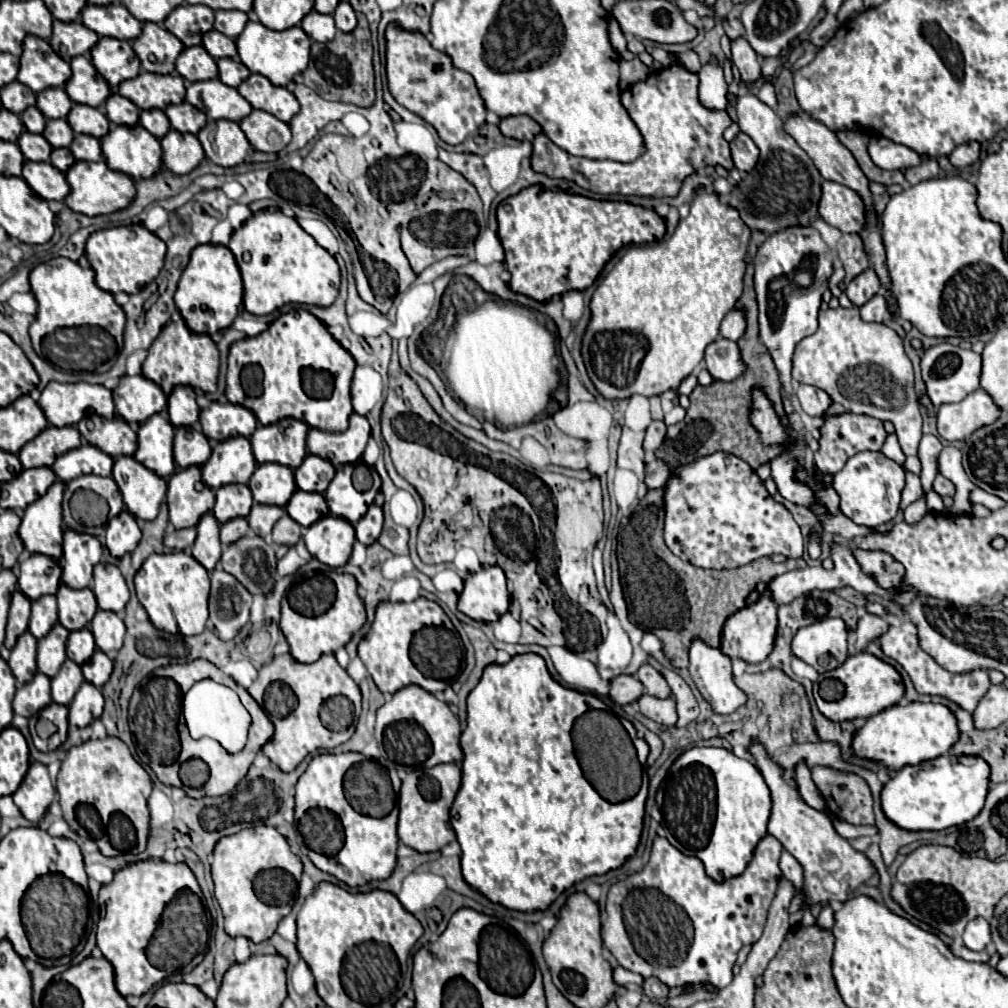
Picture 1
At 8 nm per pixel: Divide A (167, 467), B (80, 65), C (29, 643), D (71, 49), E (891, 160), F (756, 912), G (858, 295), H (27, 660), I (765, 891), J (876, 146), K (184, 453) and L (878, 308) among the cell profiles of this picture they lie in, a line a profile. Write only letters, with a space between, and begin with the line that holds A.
A
B
C H
D
E J
F I
G
K
L

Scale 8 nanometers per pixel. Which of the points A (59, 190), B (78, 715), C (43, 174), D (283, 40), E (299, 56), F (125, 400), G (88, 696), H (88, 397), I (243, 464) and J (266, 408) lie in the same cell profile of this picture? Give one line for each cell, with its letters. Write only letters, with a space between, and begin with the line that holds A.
A C
B G
D E
F
H
I
J

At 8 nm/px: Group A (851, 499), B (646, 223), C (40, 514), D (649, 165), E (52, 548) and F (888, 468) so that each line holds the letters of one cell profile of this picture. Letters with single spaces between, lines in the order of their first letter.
A F
B
C E
D

